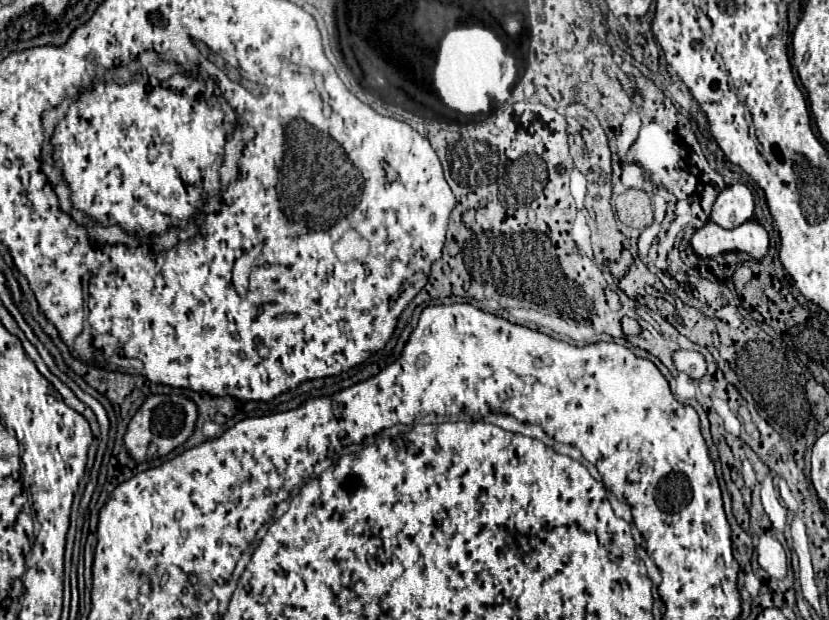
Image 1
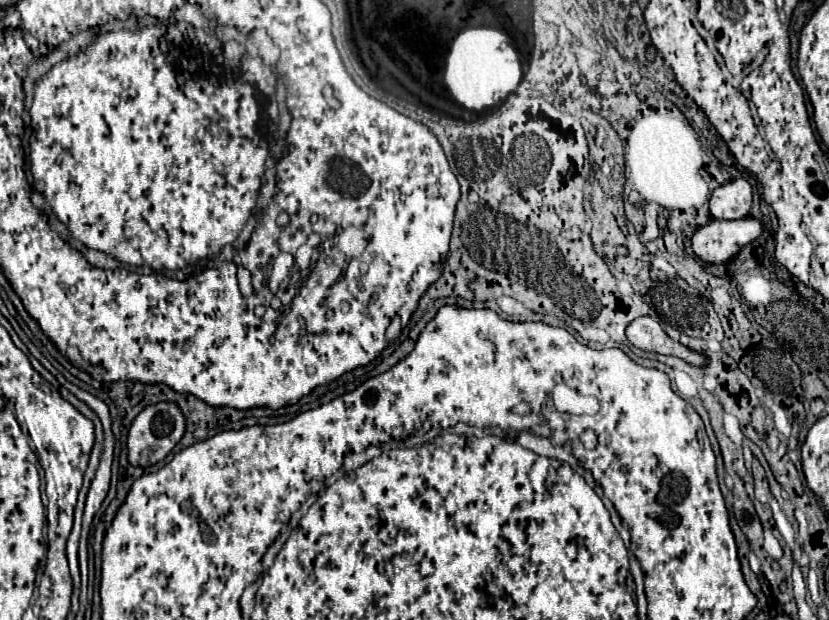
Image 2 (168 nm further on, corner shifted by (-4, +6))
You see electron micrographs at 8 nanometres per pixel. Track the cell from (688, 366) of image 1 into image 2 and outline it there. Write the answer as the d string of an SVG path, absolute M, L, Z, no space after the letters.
M641 316L635 318L629 326L627 326L627 340L647 352L657 352L657 354L667 354L667 356L677 356L681 360L685 360L687 364L699 366L699 368L707 368L709 366L709 358L693 348L687 348L675 340L671 340L665 330L661 328L661 324L657 320L653 320L651 316Z

